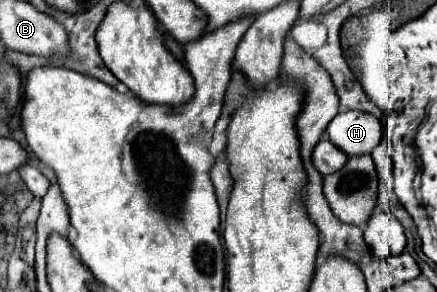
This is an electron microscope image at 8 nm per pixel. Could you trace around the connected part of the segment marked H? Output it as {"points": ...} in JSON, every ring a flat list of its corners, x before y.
{"points":[[362,111,338,113,326,131,330,141,348,157,372,153,382,137,380,121,374,115]]}

